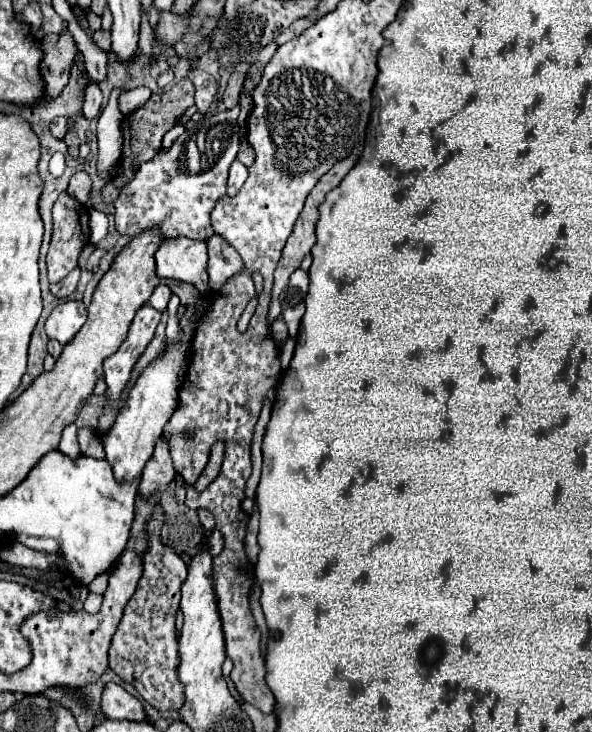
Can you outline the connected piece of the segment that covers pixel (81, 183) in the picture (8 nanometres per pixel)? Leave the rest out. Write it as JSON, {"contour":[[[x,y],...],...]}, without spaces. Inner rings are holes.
{"contour":[[[75,171],[75,175],[69,181],[69,193],[73,193],[73,197],[77,197],[77,201],[85,203],[89,193],[91,193],[91,177],[85,171]]]}

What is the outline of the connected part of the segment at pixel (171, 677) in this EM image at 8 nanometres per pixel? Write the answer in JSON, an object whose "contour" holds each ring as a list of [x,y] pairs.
{"contour":[[[161,503],[155,505],[147,521],[147,549],[143,553],[143,575],[133,599],[129,599],[117,633],[109,647],[109,667],[131,683],[139,695],[159,711],[179,709],[183,705],[183,685],[177,679],[177,635],[175,615],[179,611],[181,585],[187,579],[187,565],[173,547],[161,541],[161,527],[165,525],[165,511]]]}

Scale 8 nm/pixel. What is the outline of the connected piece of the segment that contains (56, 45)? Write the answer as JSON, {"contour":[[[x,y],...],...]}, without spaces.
{"contour":[[[63,31],[59,35],[43,35],[37,39],[37,45],[41,47],[43,59],[41,59],[41,79],[45,83],[43,103],[53,101],[63,87],[69,81],[69,71],[75,61],[77,45],[69,31]]]}

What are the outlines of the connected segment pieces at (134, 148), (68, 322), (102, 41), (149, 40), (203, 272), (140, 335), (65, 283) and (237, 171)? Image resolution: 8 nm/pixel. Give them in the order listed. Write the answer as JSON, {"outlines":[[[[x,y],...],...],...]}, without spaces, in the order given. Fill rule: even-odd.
{"outlines":[[[[185,77],[173,89],[169,89],[165,93],[151,95],[151,99],[141,109],[137,109],[137,111],[133,111],[133,113],[129,113],[129,115],[123,117],[121,131],[125,135],[125,147],[123,147],[123,155],[119,159],[119,171],[117,171],[117,175],[103,187],[103,201],[105,203],[115,203],[117,197],[119,197],[119,191],[135,177],[139,165],[143,161],[149,161],[153,155],[157,155],[157,151],[161,151],[163,135],[171,127],[175,127],[179,123],[181,115],[191,105],[195,105],[195,89],[193,89],[193,81],[189,81],[189,77]]],[[[63,301],[59,303],[45,321],[45,331],[51,339],[57,339],[61,345],[69,343],[81,325],[87,319],[87,309],[81,301]]],[[[99,29],[92,33],[93,42],[105,51],[109,51],[111,47],[111,35],[110,32]]],[[[147,15],[141,17],[141,31],[139,31],[139,55],[145,55],[151,59],[153,55],[153,29],[149,25]]],[[[187,237],[165,241],[155,253],[155,265],[157,277],[193,283],[201,291],[201,295],[211,293],[205,241],[189,241]]],[[[143,305],[143,307],[135,313],[135,319],[133,319],[131,329],[129,329],[129,333],[127,333],[127,339],[125,339],[125,341],[121,343],[121,347],[119,347],[111,357],[107,357],[105,363],[103,363],[103,371],[105,371],[103,375],[105,375],[105,381],[107,381],[107,393],[105,393],[105,395],[107,395],[107,403],[105,403],[105,407],[103,407],[101,415],[99,415],[99,425],[97,425],[97,429],[95,429],[95,433],[97,433],[101,439],[109,433],[109,429],[113,427],[115,417],[119,415],[119,403],[123,401],[123,393],[127,391],[127,385],[129,385],[129,379],[131,379],[131,371],[133,371],[137,359],[141,357],[141,353],[145,351],[145,347],[149,345],[149,341],[153,339],[153,333],[155,333],[155,327],[157,327],[159,319],[161,319],[161,313],[159,313],[157,309],[153,309],[151,305]]],[[[75,267],[65,279],[61,279],[61,281],[55,283],[55,285],[51,285],[51,293],[53,293],[55,297],[59,297],[59,299],[69,297],[69,295],[75,291],[75,287],[77,287],[79,277],[81,277],[81,269]]],[[[233,161],[231,169],[229,169],[229,181],[227,181],[227,195],[235,195],[241,185],[245,183],[247,179],[247,167],[241,163],[241,161]]]]}

